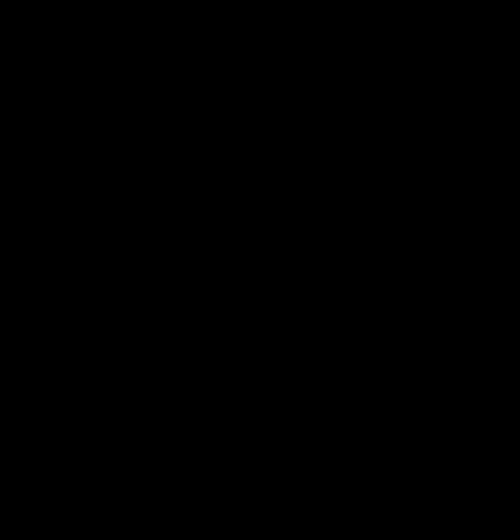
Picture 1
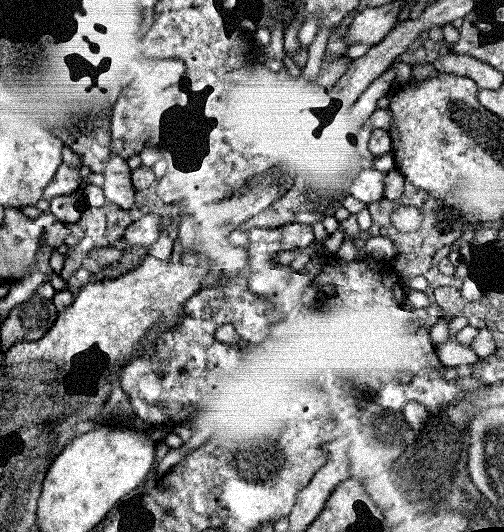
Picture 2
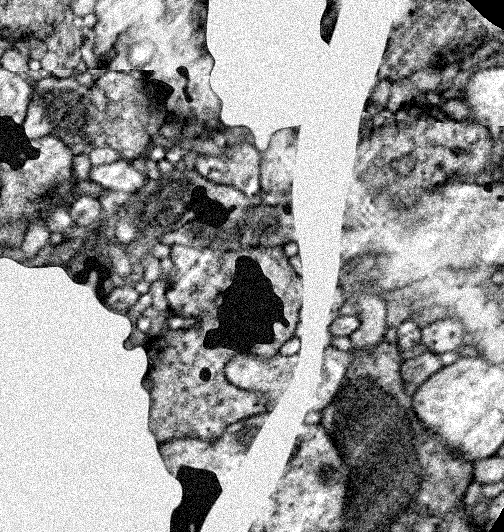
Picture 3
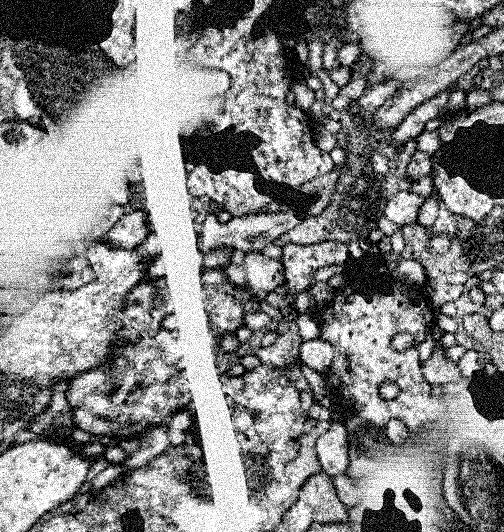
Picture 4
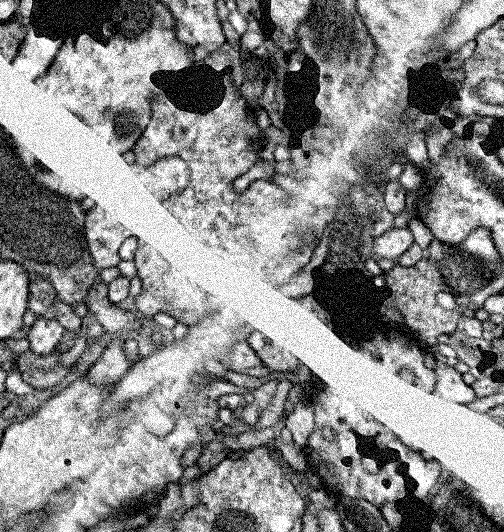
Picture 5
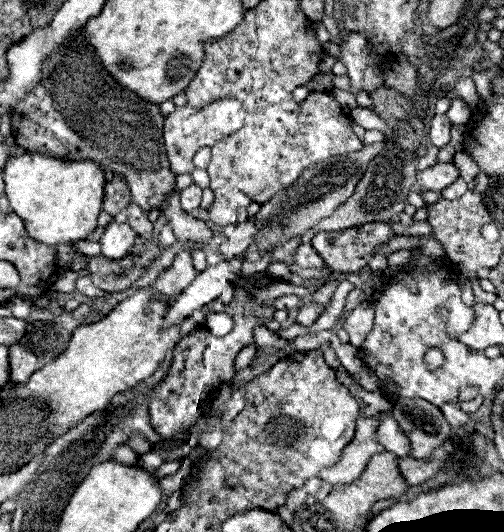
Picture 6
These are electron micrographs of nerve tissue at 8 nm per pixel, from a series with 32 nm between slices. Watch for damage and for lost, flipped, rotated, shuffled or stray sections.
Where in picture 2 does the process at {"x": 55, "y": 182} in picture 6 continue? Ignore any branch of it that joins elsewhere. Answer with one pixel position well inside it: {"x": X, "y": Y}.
{"x": 9, "y": 158}

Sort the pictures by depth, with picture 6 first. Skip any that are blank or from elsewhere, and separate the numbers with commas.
6, 5, 3, 4, 2

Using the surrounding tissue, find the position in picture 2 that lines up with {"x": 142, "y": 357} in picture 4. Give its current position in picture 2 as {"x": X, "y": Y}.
{"x": 181, "y": 344}

